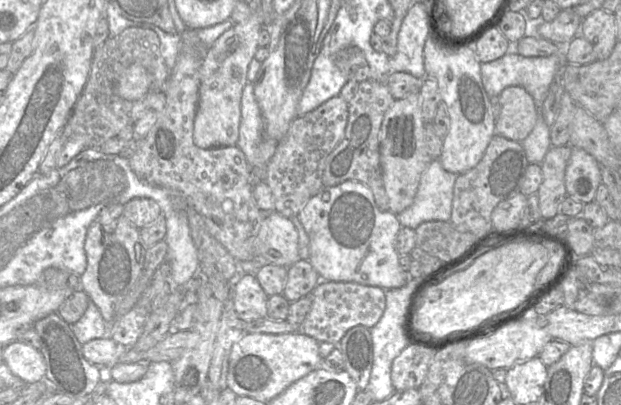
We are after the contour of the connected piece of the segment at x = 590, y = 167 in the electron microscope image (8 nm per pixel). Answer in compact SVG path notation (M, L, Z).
M572 147L565 170L567 196L583 203L594 201L601 184L600 167L597 160L581 148Z

